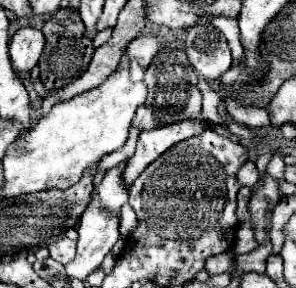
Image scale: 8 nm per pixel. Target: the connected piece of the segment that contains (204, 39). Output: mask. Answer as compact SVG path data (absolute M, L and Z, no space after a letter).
M196 24L186 32L186 54L194 70L206 80L218 80L232 64L232 56L222 32L210 24Z

